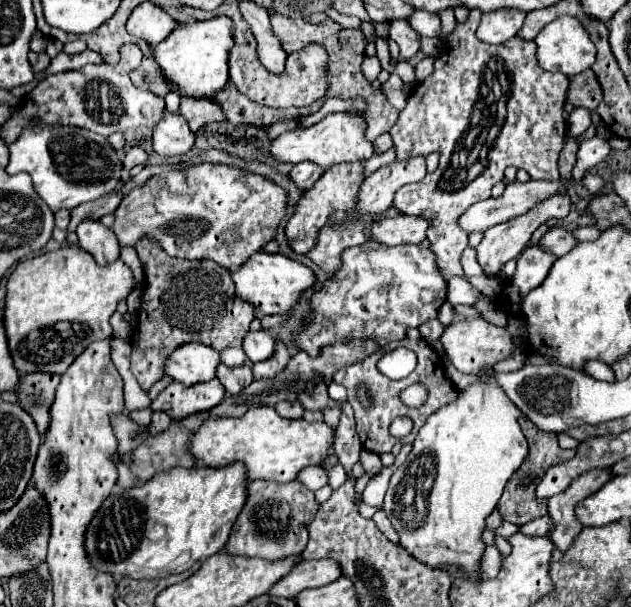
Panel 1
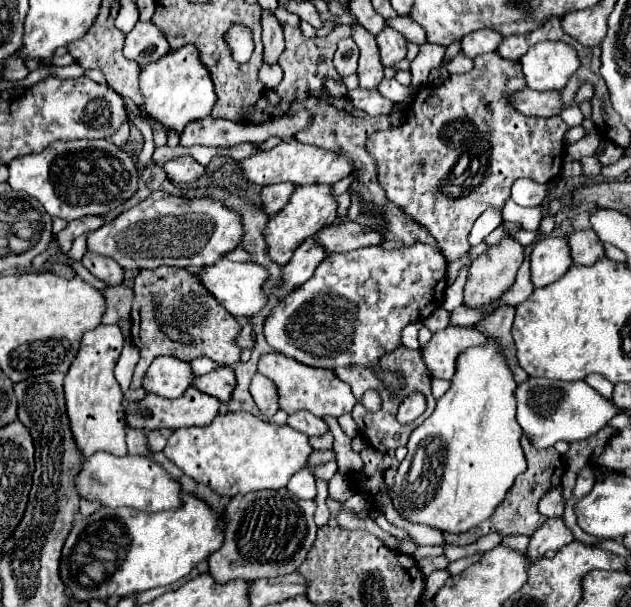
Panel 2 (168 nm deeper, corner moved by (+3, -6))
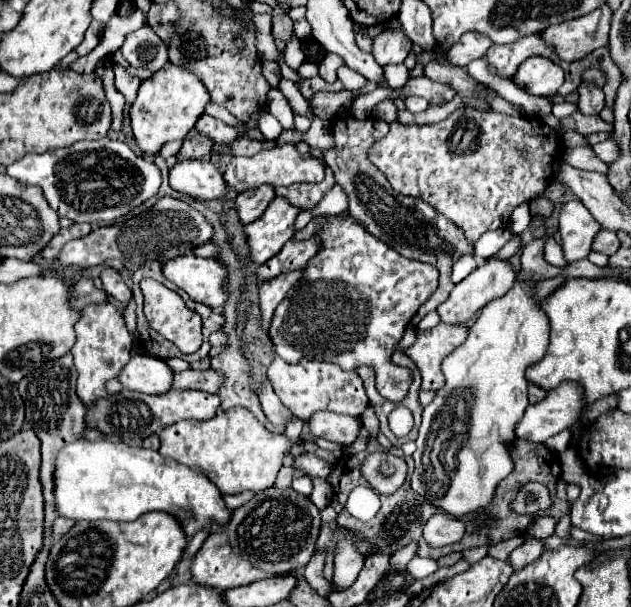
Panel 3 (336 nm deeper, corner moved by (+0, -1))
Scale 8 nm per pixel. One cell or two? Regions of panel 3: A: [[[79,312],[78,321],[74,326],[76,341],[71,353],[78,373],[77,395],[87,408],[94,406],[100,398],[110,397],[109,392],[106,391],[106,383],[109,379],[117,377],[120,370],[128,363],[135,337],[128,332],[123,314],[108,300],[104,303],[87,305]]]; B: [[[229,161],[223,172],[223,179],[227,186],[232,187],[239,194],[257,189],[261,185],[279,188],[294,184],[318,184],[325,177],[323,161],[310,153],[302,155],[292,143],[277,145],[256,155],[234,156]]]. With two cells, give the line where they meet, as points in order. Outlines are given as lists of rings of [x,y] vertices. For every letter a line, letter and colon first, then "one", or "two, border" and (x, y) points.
A: one
B: one

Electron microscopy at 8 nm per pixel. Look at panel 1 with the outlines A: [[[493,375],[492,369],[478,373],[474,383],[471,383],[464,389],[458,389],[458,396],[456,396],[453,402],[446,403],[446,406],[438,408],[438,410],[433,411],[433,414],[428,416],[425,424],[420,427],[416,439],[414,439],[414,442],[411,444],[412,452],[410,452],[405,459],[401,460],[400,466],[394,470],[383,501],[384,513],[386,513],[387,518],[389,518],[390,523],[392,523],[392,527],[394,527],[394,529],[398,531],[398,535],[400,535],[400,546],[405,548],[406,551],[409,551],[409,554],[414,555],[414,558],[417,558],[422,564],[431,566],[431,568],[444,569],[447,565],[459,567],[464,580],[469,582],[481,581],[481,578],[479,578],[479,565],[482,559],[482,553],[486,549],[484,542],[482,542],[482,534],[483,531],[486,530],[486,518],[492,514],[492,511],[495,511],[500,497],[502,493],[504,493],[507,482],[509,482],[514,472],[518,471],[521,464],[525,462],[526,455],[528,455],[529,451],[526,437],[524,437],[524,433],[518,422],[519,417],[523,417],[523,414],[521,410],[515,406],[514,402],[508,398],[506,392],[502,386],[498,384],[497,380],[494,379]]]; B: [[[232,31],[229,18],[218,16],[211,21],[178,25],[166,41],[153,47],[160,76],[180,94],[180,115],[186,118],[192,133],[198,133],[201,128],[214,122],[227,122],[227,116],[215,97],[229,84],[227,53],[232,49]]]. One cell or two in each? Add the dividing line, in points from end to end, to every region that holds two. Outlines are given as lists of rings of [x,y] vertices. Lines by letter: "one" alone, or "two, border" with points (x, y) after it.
A: one
B: two, border (181, 97), (198, 97), (214, 99)

